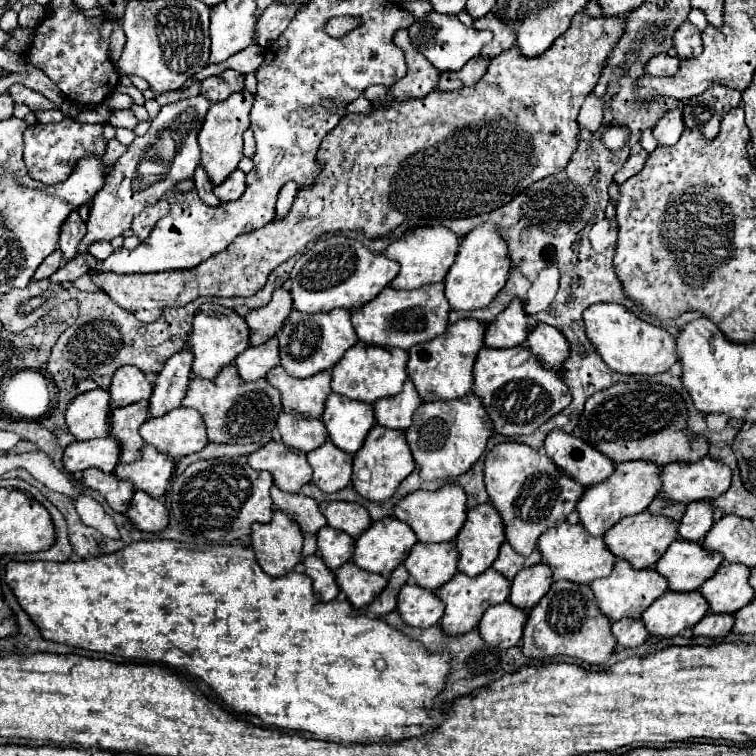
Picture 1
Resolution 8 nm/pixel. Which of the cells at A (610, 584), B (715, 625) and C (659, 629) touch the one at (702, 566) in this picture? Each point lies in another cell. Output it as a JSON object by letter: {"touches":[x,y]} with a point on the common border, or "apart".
{"A":{"touches":[662,576]},"B":"apart","C":{"touches":[683,591]}}

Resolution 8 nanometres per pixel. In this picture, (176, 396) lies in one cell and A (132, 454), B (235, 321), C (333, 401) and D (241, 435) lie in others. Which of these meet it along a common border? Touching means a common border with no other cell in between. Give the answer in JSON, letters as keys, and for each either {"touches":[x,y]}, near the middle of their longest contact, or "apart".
{"A":{"touches":[148,408]},"B":{"touches":[191,361]},"C":"apart","D":{"touches":[185,391]}}

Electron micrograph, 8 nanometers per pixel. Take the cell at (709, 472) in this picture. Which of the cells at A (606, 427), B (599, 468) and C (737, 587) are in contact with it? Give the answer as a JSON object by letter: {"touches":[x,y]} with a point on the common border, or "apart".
{"A":{"touches":[683,461]},"B":"apart","C":"apart"}

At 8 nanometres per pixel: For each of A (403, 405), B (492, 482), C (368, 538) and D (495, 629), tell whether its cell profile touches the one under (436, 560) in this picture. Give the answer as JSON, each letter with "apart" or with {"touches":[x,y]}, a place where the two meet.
{"A":"apart","B":"apart","C":{"touches":[408,552]},"D":"apart"}

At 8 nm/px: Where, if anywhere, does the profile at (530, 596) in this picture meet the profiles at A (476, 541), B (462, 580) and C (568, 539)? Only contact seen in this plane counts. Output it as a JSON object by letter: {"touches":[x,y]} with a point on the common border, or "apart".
{"A":"apart","B":{"touches":[510,590]},"C":{"touches":[550,569]}}

